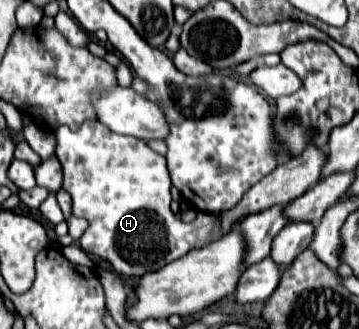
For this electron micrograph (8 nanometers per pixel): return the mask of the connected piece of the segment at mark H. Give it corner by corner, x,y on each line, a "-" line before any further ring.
85,121
77,131
71,131
69,127
59,127
55,131
55,137
57,159
63,165
63,189
73,199
73,215
89,221
87,231
79,239
85,253
109,261
121,277
141,277
211,241
211,225
215,225
217,213
197,213
195,221
191,223
183,223
181,219
177,219
169,209
171,177
165,165
165,157
155,153
145,141
117,135
101,121

